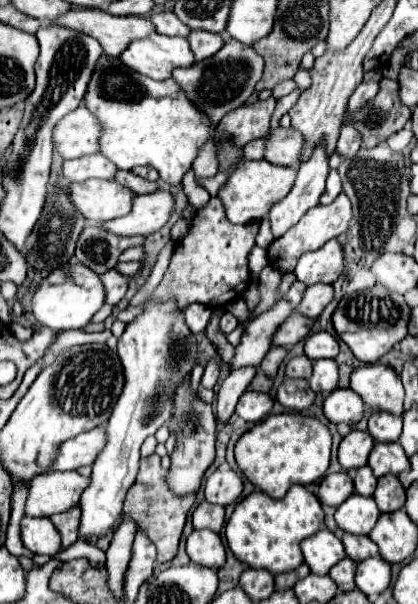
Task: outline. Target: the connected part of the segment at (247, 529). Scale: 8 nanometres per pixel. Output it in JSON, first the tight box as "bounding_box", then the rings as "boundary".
{"bounding_box":[225,485,323,575],"boundary":[[[293,485],[283,499],[271,499],[263,491],[247,495],[233,511],[225,525],[227,545],[233,555],[253,569],[267,569],[273,575],[297,569],[303,563],[299,543],[319,531],[323,507],[319,499],[303,485]]]}

